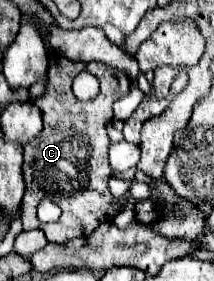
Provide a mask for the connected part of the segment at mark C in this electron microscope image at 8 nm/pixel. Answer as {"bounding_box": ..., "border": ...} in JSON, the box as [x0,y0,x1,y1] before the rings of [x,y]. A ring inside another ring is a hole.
{"bounding_box":[22,54,130,244],"border":[[[60,54],[48,58],[48,86],[34,104],[44,114],[44,130],[24,146],[24,182],[26,194],[22,200],[24,230],[42,230],[48,242],[64,244],[76,236],[88,236],[98,224],[112,220],[118,212],[114,196],[108,190],[108,144],[106,124],[112,122],[112,104],[128,94],[130,80],[122,70],[110,68],[102,62],[72,62]],[[78,72],[90,72],[100,80],[100,92],[92,100],[78,100],[72,92],[72,80]],[[42,198],[50,198],[62,208],[62,216],[54,224],[42,224],[36,218],[36,206]]]}

